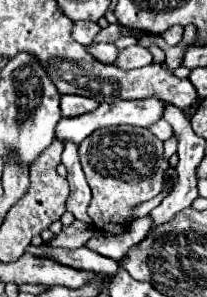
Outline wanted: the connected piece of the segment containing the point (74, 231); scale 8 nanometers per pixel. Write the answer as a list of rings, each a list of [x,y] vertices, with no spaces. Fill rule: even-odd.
[[[78,219],[72,225],[64,227],[64,229],[62,229],[62,223],[56,221],[56,223],[50,225],[50,231],[54,233],[54,239],[50,239],[46,245],[64,247],[64,249],[84,247],[88,243],[88,239],[92,239],[92,235],[94,235],[94,227],[90,227],[90,225],[86,225],[86,223],[78,221]]]

